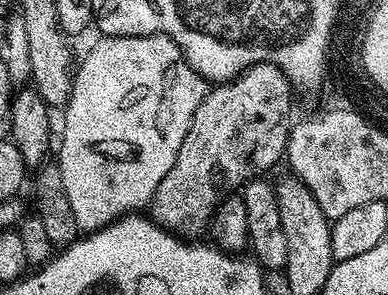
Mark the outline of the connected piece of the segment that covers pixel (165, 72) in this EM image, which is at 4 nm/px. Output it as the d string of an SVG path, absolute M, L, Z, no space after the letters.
M166 35L101 36L99 40L75 70L72 95L62 109L64 134L58 137L62 187L66 187L66 199L70 199L74 219L78 219L78 227L84 233L93 233L117 217L143 210L140 208L151 202L158 183L162 183L170 167L174 167L182 139L186 139L186 131L190 131L194 111L198 111L198 103L202 103L210 88L209 82L190 67L174 39Z

